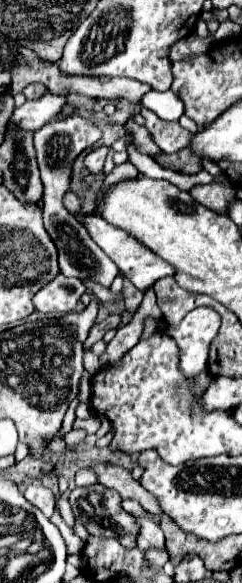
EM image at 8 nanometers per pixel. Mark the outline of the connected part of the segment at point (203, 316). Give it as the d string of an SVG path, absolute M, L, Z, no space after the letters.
M199 306L179 326L167 330L179 346L179 370L187 380L195 380L207 368L207 346L215 338L219 324L221 316L211 306Z

